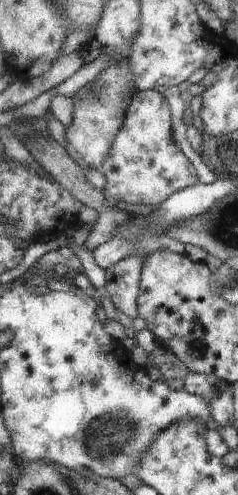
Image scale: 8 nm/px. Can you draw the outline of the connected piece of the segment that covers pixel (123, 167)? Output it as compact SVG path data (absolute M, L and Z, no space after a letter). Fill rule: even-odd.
M162 90L134 92L125 124L121 127L101 172L107 180L104 193L114 202L128 205L160 205L172 194L197 183L194 166L172 138L173 113Z

